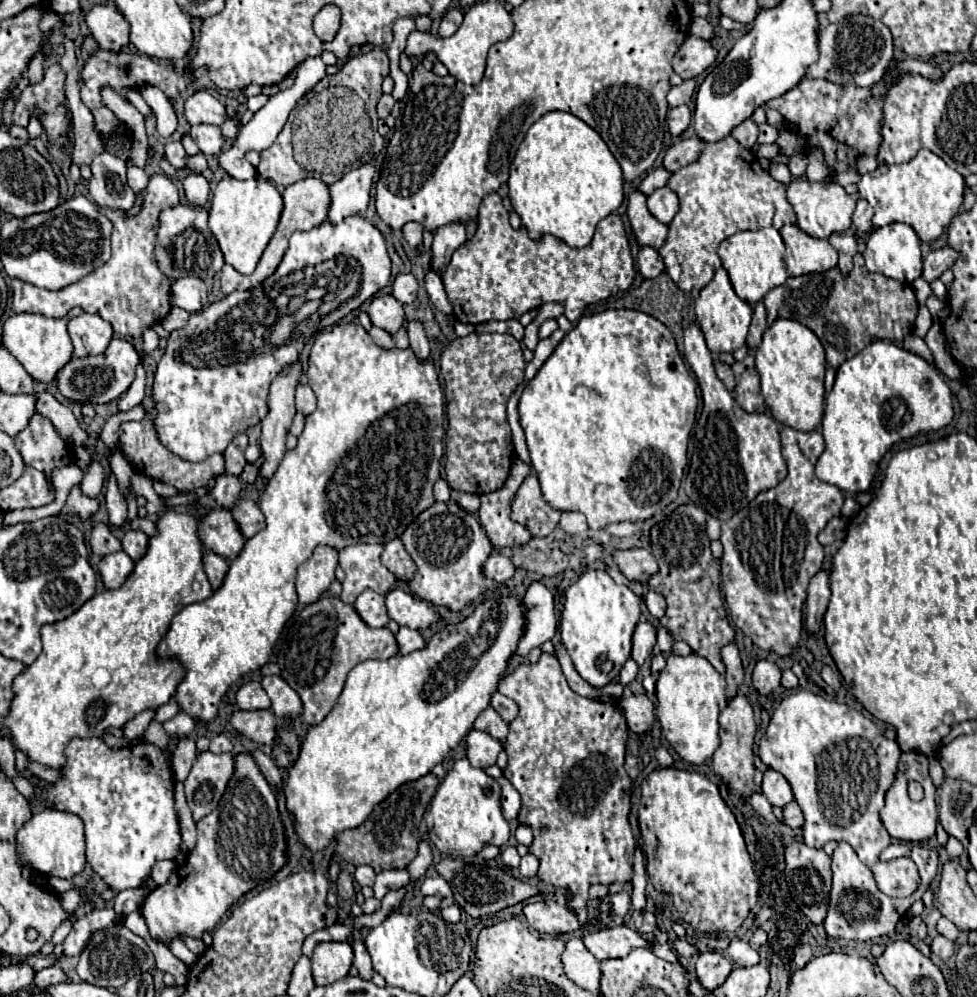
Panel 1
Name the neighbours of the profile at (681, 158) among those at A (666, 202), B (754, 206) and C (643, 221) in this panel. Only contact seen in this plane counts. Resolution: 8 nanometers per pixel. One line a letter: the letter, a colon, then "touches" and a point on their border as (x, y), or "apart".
A: apart
B: touches (691, 162)
C: apart

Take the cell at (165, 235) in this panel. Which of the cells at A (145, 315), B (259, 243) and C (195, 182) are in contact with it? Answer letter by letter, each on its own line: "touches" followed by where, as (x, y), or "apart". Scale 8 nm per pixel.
A: touches (155, 241)
B: touches (215, 235)
C: touches (197, 205)

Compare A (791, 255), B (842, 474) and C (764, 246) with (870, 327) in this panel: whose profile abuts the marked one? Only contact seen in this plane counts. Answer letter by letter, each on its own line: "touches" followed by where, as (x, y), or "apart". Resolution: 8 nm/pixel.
A: touches (812, 273)
B: touches (866, 346)
C: touches (775, 287)

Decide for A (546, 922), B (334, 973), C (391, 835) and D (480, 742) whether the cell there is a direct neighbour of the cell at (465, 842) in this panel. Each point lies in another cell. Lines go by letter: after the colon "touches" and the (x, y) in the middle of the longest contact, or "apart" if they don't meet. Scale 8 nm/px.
A: apart
B: apart
C: touches (426, 809)
D: touches (473, 765)

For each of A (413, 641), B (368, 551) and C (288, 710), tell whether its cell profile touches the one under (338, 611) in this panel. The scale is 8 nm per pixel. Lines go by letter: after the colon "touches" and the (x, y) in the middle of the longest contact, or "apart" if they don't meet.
A: touches (397, 643)
B: touches (345, 602)
C: touches (295, 692)

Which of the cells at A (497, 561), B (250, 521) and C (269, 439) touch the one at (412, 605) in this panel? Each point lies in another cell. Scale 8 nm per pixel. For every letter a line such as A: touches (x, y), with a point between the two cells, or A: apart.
A: apart
B: apart
C: apart

